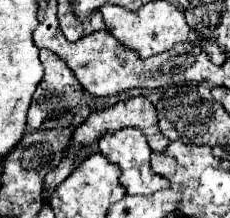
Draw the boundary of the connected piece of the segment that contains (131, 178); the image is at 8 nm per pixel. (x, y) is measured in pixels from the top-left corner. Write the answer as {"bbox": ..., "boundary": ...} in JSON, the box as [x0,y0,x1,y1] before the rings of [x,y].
{"bbox":[98,127,168,195],"boundary":[[[128,127],[128,129],[118,129],[118,131],[110,131],[106,135],[100,137],[98,141],[98,147],[100,147],[100,153],[116,163],[120,169],[122,169],[122,175],[120,175],[120,183],[124,185],[126,193],[128,195],[144,195],[144,193],[154,193],[158,189],[164,189],[168,187],[168,179],[152,173],[148,161],[150,161],[150,155],[152,151],[148,149],[148,141],[144,137],[144,133],[140,129],[134,129],[134,127]]]}

